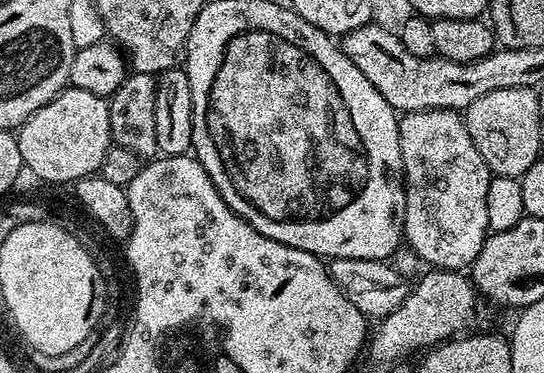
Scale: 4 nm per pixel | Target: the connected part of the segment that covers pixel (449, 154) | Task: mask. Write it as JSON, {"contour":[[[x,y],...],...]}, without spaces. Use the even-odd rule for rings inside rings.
{"contour":[[[423,109],[417,113],[405,113],[399,118],[400,123],[400,150],[402,151],[402,163],[404,164],[404,194],[406,195],[406,207],[404,208],[404,236],[403,240],[409,245],[422,260],[425,266],[437,269],[454,269],[464,271],[471,266],[475,257],[482,249],[482,245],[487,240],[490,230],[486,219],[486,190],[494,176],[489,169],[486,159],[474,147],[474,139],[470,139],[470,131],[466,127],[463,116],[455,109]]]}

